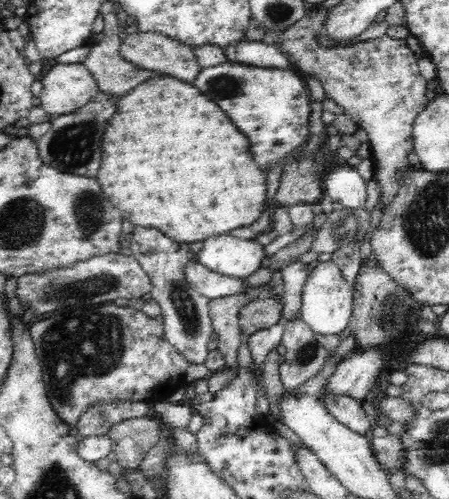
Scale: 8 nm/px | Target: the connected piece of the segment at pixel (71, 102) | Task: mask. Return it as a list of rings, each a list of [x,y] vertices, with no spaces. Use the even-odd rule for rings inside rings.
[[[82,63],[55,64],[43,77],[40,106],[51,117],[69,115],[98,91],[94,77]]]

